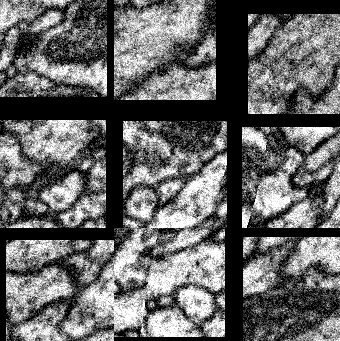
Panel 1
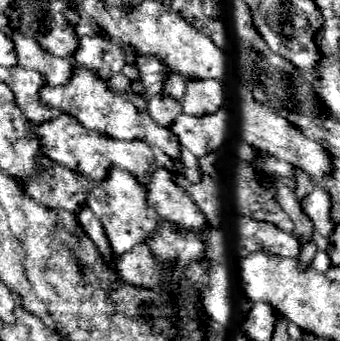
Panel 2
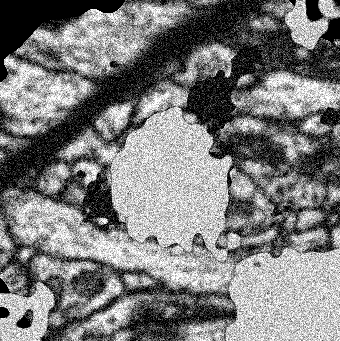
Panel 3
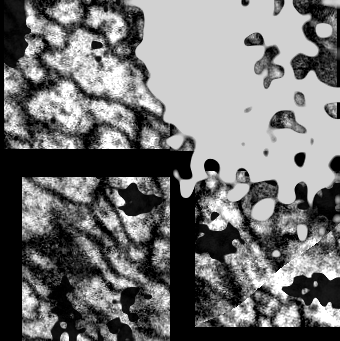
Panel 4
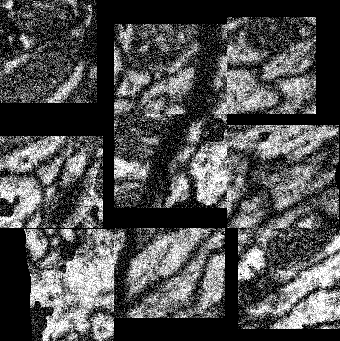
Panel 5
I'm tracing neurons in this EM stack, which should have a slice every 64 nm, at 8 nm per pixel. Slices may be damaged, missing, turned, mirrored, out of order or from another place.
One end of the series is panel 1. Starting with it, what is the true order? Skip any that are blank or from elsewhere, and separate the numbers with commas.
1, 3, 2, 4, 5

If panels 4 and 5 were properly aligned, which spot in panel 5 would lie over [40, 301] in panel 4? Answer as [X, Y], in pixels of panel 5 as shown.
[326, 287]

